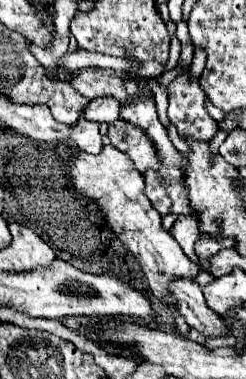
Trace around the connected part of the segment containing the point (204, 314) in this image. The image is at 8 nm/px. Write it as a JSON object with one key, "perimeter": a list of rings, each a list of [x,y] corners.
{"perimeter":[[[175,277],[169,283],[169,293],[175,301],[175,311],[183,315],[189,327],[195,327],[205,337],[217,337],[229,333],[225,321],[207,307],[199,283],[187,277]]]}

